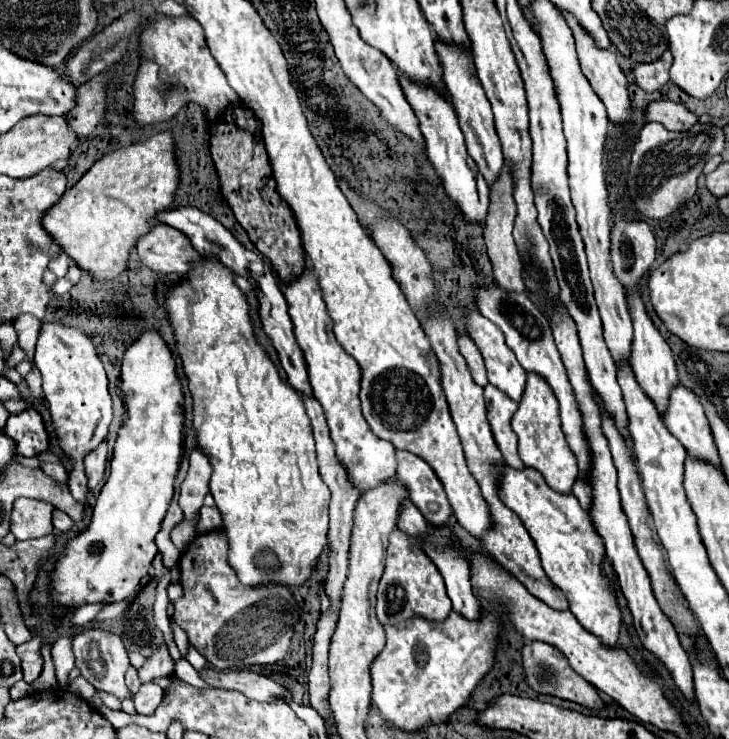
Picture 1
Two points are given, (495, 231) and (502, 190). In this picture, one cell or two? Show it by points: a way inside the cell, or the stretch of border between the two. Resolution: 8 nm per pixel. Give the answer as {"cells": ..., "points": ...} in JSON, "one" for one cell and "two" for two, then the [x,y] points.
{"cells":"one","points":[[499,210]]}

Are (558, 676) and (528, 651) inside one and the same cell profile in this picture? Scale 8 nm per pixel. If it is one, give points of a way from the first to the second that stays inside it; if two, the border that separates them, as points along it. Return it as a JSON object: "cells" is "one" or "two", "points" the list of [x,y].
{"cells":"one","points":[[531,663]]}

